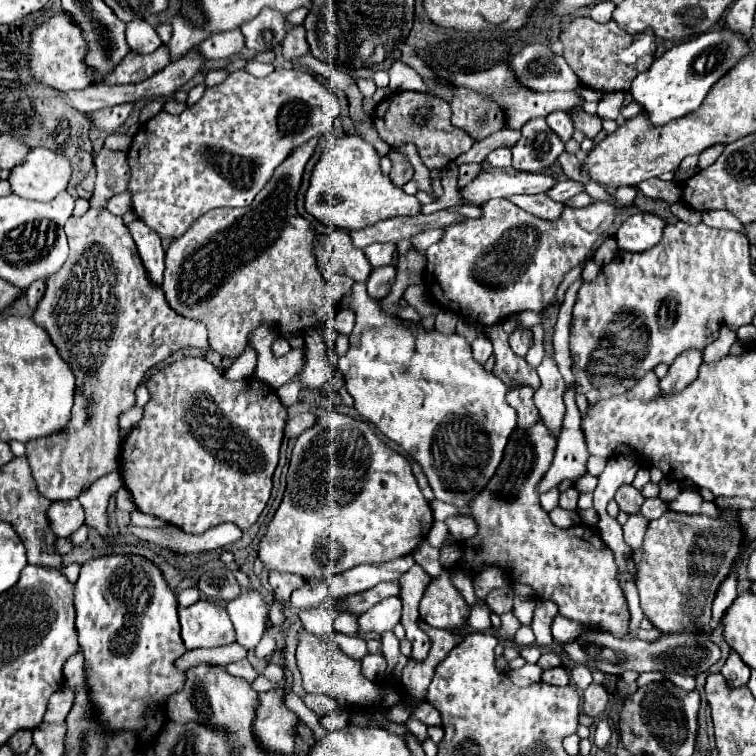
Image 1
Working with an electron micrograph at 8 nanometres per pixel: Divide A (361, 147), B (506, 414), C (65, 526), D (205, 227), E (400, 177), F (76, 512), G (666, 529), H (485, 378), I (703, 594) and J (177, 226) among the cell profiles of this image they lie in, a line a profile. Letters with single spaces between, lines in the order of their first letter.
A
B H
C F
D
E
G I
J

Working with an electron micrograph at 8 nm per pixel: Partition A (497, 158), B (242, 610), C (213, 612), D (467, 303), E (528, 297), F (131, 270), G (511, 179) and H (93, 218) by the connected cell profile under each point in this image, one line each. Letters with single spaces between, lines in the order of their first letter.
A
B
C
D E
F H
G

